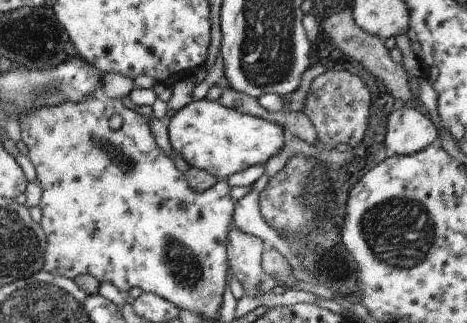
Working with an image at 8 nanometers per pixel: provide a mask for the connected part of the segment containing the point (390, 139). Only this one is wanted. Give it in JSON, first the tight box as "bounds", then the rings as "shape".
{"bounds":[384,106,439,156],"shape":[[[404,106],[392,111],[384,127],[385,146],[398,156],[412,156],[439,143],[438,130],[432,119],[414,107]]]}

